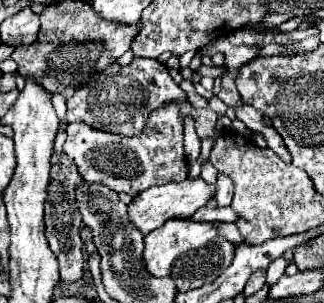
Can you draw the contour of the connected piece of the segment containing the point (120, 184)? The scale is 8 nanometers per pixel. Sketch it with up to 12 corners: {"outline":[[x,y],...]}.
{"outline":[[174,104],[140,136],[66,124],[86,182],[130,196],[186,178]]}

